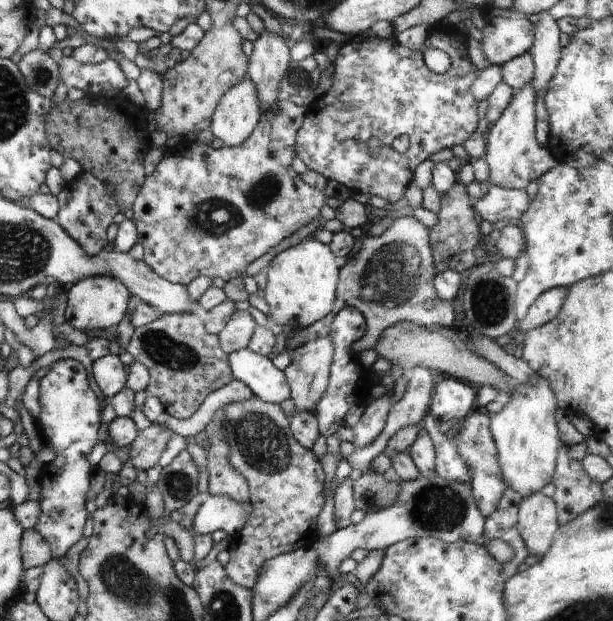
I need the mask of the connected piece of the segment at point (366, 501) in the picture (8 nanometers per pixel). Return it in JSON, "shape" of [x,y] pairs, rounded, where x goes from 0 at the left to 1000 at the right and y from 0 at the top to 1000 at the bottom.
{"shape":[[[597,760],[574,776],[574,812],[591,828],[607,828],[623,818],[643,815],[649,779],[643,763]]]}

